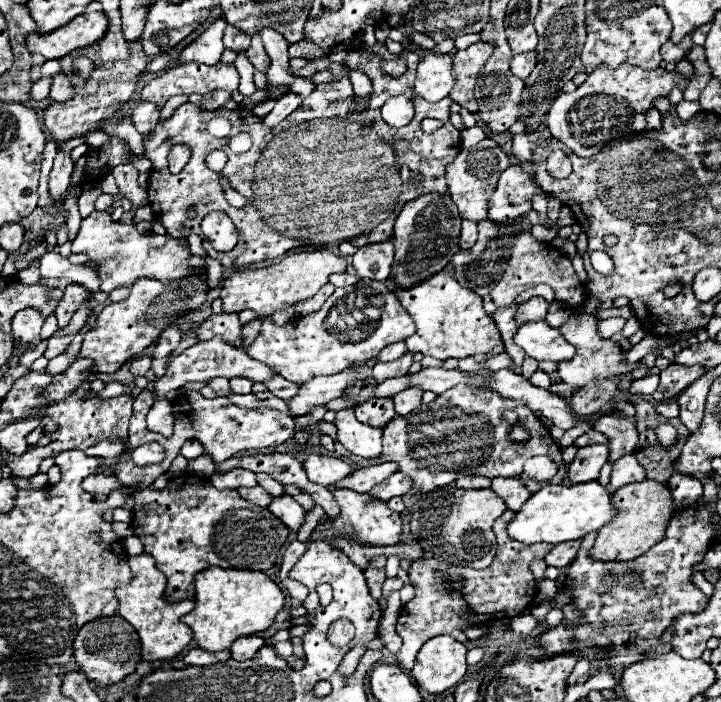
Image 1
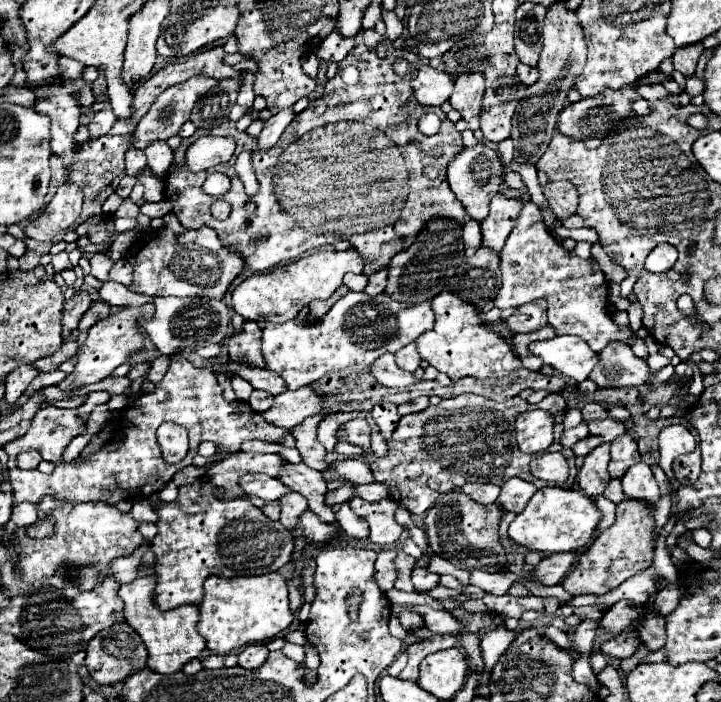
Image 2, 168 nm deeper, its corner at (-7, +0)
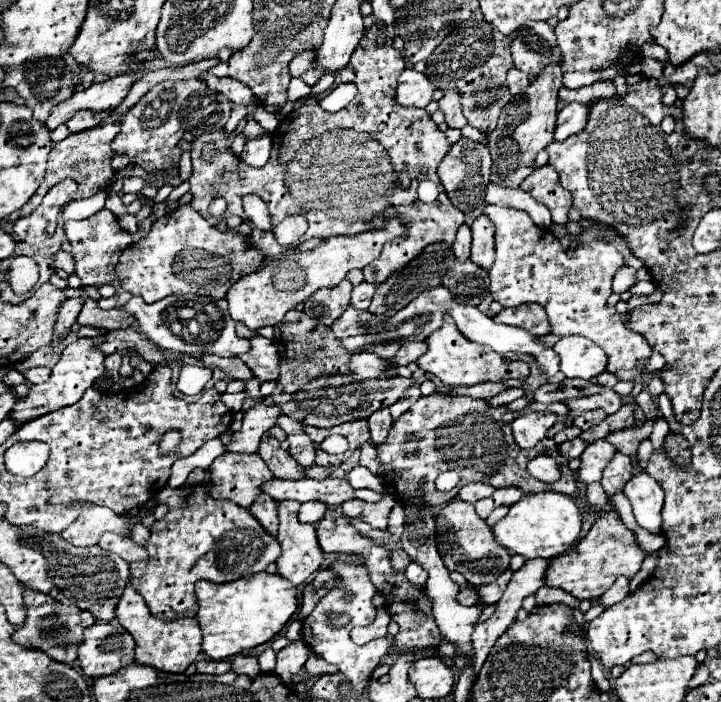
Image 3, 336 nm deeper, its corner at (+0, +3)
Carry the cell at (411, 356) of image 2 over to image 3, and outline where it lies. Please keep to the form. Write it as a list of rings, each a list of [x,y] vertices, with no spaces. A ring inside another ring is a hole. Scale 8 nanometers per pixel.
[[[403,341],[397,355],[393,357],[395,365],[409,365],[413,361],[417,361],[419,355],[423,355],[427,351],[427,343],[425,341]]]

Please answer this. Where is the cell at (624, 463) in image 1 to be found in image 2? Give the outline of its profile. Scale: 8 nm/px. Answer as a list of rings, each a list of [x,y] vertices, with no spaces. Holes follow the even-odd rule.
[[[642,462],[634,464],[634,468],[630,468],[626,476],[622,476],[622,488],[626,498],[642,500],[648,506],[654,506],[660,498],[660,488],[652,470],[648,464],[642,464]]]

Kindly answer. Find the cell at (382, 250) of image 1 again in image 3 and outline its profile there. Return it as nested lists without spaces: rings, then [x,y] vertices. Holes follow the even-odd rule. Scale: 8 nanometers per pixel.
[[[363,281],[361,285],[357,285],[353,289],[353,295],[351,295],[351,305],[355,305],[357,309],[367,309],[369,303],[371,303],[371,297],[375,293],[375,285]]]

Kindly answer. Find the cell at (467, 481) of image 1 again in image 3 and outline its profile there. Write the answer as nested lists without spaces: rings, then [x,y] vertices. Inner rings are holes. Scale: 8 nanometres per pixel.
[[[469,483],[469,485],[461,487],[459,499],[469,501],[469,503],[477,503],[479,499],[491,497],[493,491],[495,491],[495,487],[491,487],[491,485],[487,485],[487,483]]]

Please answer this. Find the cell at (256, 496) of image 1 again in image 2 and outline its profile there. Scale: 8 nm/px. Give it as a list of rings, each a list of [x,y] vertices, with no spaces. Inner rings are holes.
[[[250,496],[250,500],[252,500],[252,504],[258,506],[270,520],[278,520],[278,518],[280,518],[280,502],[264,502],[262,498],[254,498],[254,496]]]

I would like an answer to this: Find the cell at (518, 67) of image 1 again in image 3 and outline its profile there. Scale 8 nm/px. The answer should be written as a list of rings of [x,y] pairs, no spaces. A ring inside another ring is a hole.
[[[515,67],[509,69],[509,73],[507,73],[507,87],[509,87],[511,95],[523,93],[523,91],[527,89],[527,85],[529,85],[529,77],[527,77],[527,73],[523,73],[523,71],[515,69]]]

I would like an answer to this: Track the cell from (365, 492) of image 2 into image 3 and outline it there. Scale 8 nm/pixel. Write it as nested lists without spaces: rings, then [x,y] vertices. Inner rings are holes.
[[[271,479],[271,481],[263,483],[261,491],[271,495],[275,501],[295,499],[299,503],[323,501],[327,505],[341,505],[343,501],[355,499],[355,489],[351,489],[347,479],[323,479],[323,481]]]

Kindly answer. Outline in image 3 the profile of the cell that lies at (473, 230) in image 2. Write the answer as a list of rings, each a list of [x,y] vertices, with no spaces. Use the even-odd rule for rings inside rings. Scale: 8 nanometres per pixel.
[[[463,223],[457,231],[457,239],[453,243],[453,253],[459,261],[467,261],[469,259],[469,249],[471,249],[471,229],[467,223]]]

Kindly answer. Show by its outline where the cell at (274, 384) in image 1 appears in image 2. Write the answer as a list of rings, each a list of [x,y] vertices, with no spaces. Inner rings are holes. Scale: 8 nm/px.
[[[228,364],[226,368],[232,376],[240,376],[244,380],[248,380],[254,388],[258,390],[266,390],[270,394],[278,394],[286,390],[286,384],[282,384],[282,378],[272,372],[272,370],[260,370],[260,368],[248,368],[244,364]]]

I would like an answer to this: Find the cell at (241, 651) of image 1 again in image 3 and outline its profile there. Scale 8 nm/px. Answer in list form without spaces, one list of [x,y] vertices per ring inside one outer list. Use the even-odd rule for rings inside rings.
[[[239,655],[231,663],[233,663],[235,673],[249,675],[249,677],[255,677],[259,673],[259,663],[257,663],[255,655]]]

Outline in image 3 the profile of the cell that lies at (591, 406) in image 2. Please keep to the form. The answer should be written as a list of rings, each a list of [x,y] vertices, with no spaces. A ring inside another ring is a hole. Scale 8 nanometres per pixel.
[[[595,409],[595,411],[587,411],[587,413],[581,413],[573,419],[573,423],[579,427],[579,429],[591,429],[595,425],[599,425],[603,419],[607,417],[607,413],[603,413],[603,409]]]

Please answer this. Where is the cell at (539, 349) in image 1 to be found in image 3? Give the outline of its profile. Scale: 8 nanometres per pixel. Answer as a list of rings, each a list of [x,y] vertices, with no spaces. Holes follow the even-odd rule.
[[[567,335],[561,337],[553,345],[557,357],[561,359],[559,369],[565,373],[565,377],[579,377],[579,379],[591,379],[605,371],[607,355],[601,347],[597,347],[593,341],[579,337],[579,335]]]

